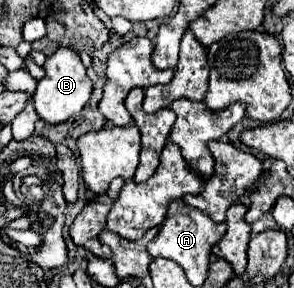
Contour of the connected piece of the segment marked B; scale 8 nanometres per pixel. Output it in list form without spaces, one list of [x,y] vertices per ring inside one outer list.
[[[59,48],[59,52],[53,52],[45,62],[45,76],[37,82],[37,90],[31,96],[31,102],[39,114],[39,118],[47,124],[59,124],[69,120],[71,116],[77,116],[83,106],[89,102],[93,84],[85,74],[85,66],[81,64],[81,58],[77,52],[71,52],[69,48]]]

